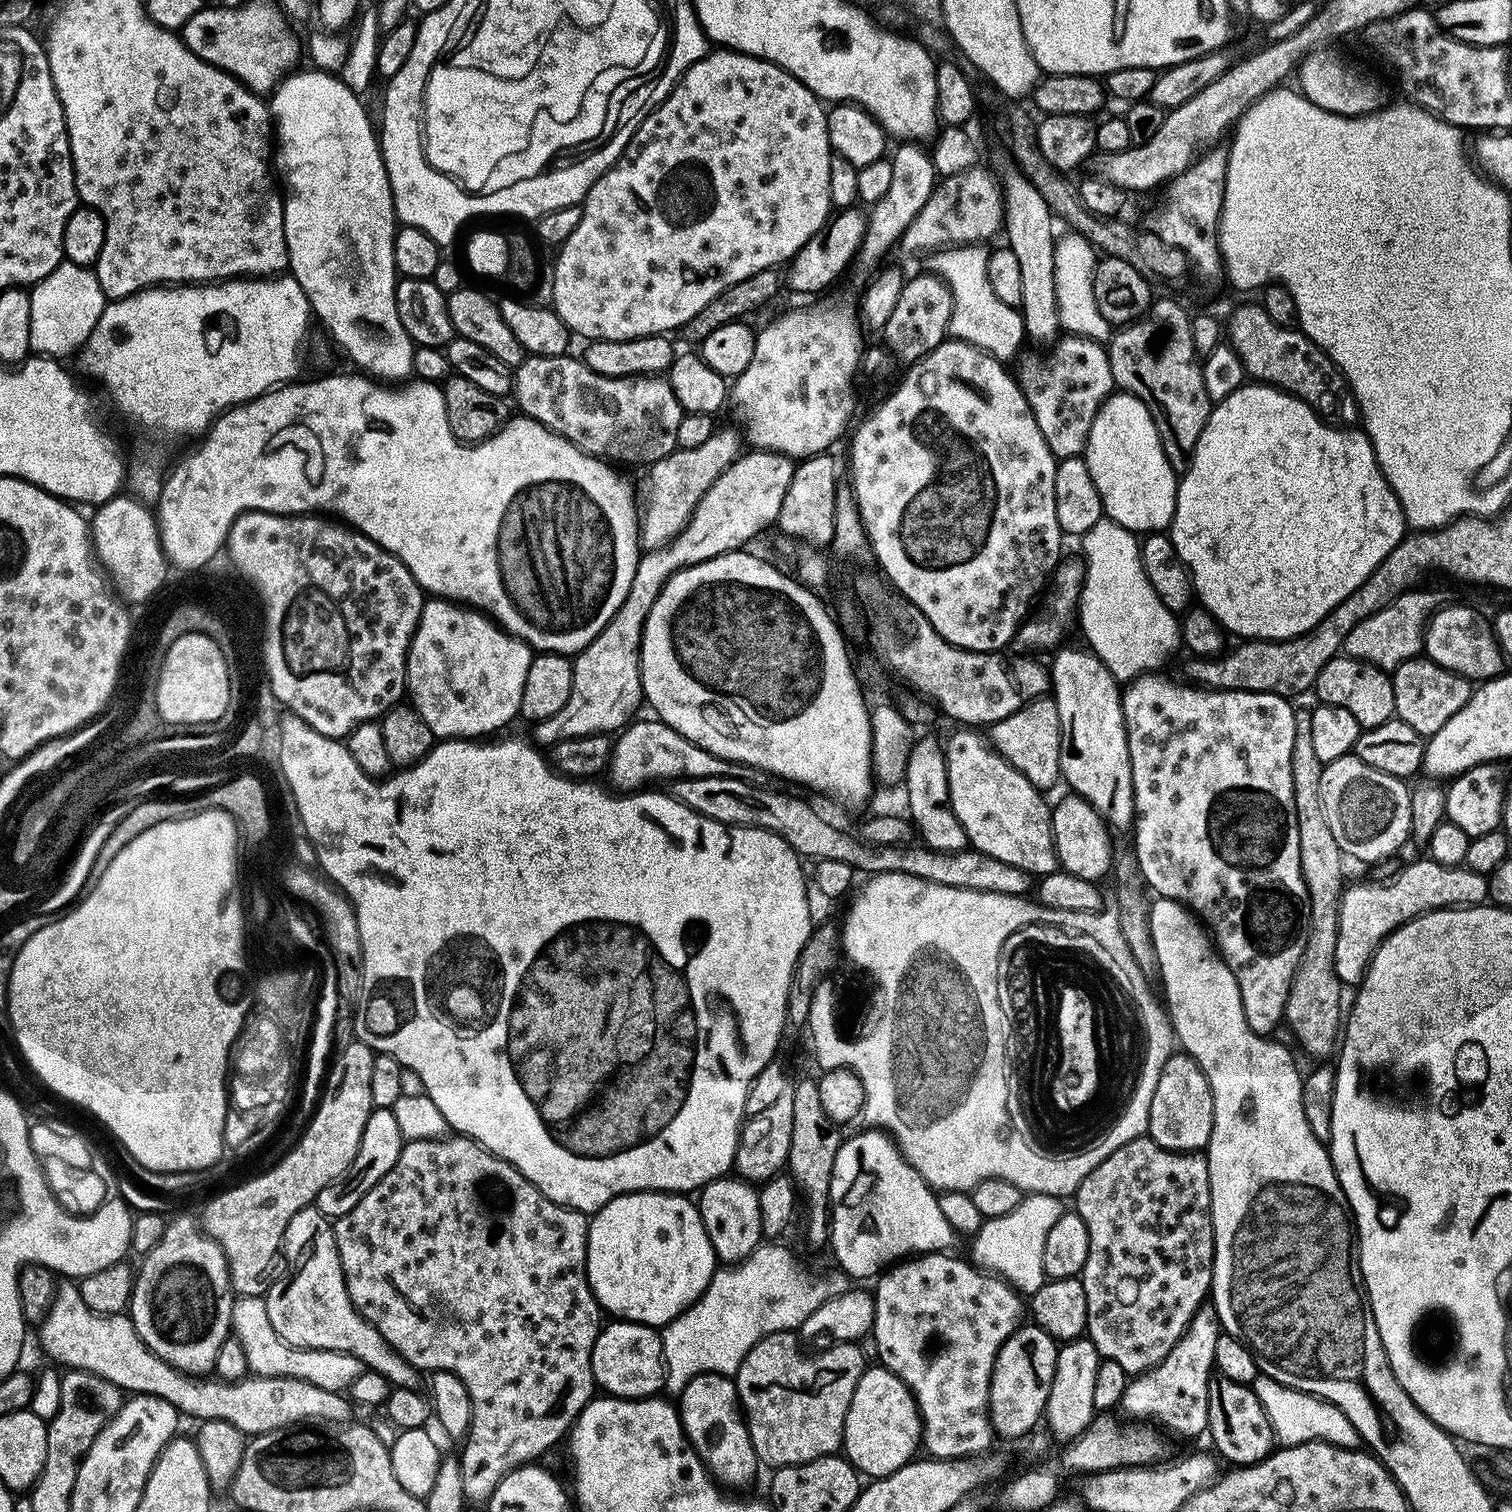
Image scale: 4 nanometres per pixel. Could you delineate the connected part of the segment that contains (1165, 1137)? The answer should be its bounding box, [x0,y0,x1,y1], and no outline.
[1148,1054,1214,1153]

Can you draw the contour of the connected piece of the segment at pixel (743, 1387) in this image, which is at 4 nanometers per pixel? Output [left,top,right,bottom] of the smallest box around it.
[734,1332,864,1469]

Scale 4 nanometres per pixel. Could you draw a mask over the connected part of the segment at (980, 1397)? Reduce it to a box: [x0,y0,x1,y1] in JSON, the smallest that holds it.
[874,1254,1026,1460]

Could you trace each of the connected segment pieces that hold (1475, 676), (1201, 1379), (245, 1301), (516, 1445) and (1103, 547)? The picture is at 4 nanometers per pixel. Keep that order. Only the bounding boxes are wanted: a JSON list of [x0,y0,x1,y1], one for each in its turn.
[[1423,602,1506,682],[1121,1304,1221,1438],[232,1296,364,1393],[335,1134,602,1505],[1078,519,1182,686]]

